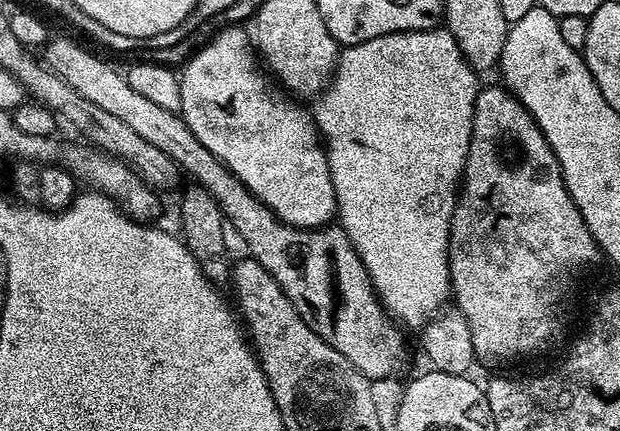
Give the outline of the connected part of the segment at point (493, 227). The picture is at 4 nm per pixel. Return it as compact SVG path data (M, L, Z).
M483 86L478 92L474 102L474 124L472 125L472 137L468 145L468 157L466 169L460 180L460 190L454 204L454 215L450 218L450 285L452 288L453 302L464 313L464 321L468 321L468 329L472 329L472 345L474 354L482 359L522 359L525 355L538 355L541 351L549 349L553 343L558 343L565 333L566 327L562 324L562 306L570 295L570 286L578 279L578 274L585 267L593 265L600 259L598 242L594 239L584 223L584 217L580 217L580 209L572 201L568 189L562 180L562 170L556 161L556 153L548 145L548 141L542 136L541 129L536 121L524 109L522 102L505 86Z

